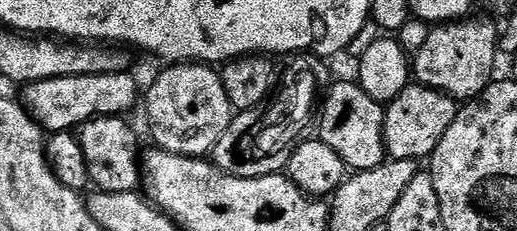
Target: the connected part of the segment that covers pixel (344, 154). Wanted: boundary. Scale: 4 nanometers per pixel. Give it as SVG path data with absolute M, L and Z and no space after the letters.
M333 82L327 88L323 96L324 108L319 108L318 119L320 115L320 131L318 137L338 157L342 157L345 168L349 172L369 171L378 169L386 161L386 152L384 149L384 112L385 104L374 101L370 93L361 89L359 82L352 83Z

